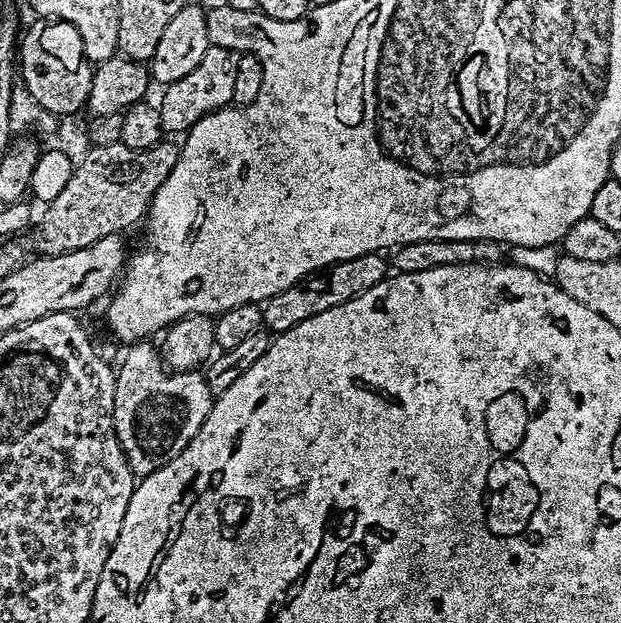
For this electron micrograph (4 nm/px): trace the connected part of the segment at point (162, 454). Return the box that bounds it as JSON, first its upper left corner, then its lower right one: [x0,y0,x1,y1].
[114,342,214,477]

